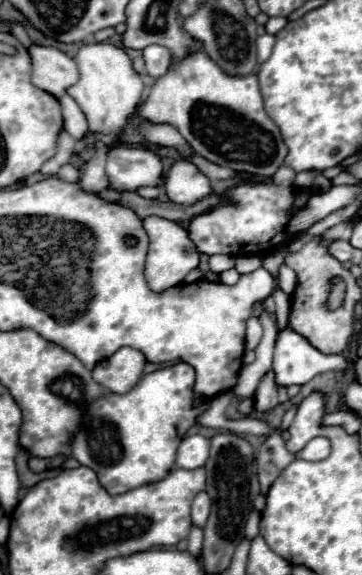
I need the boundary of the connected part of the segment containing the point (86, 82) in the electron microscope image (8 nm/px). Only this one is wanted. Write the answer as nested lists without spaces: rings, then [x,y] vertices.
[[[109,43],[83,45],[75,57],[75,63],[79,67],[79,81],[77,85],[69,87],[69,95],[85,113],[89,131],[103,135],[125,133],[127,125],[131,123],[131,117],[139,107],[143,93],[141,75],[135,73],[125,49]]]

